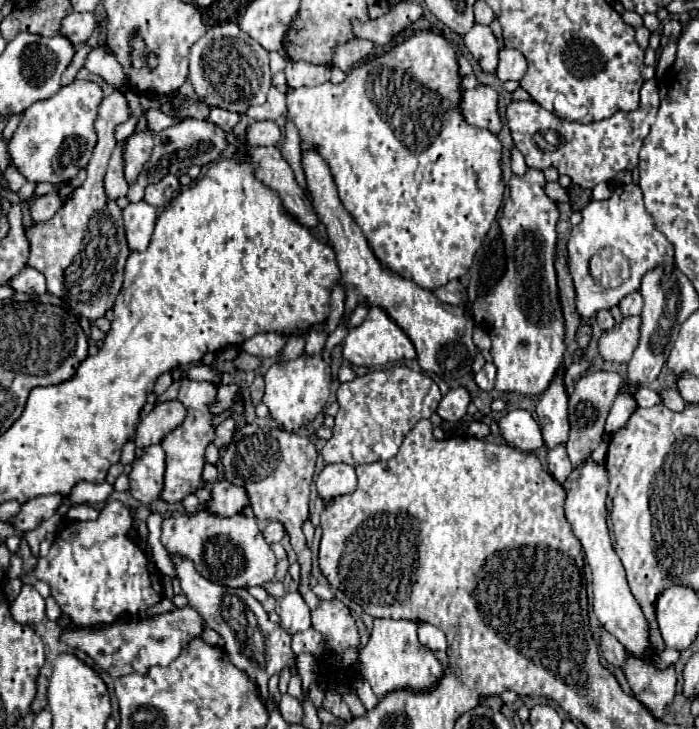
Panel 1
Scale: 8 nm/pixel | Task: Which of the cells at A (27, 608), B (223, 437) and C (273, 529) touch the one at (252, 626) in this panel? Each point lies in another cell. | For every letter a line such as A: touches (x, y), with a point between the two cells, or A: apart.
A: apart
B: apart
C: apart

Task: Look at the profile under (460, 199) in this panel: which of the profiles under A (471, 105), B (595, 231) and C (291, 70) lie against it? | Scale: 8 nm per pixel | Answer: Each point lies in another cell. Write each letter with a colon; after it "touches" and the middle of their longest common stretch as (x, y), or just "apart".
A: touches (468, 122)
B: apart
C: touches (311, 85)

